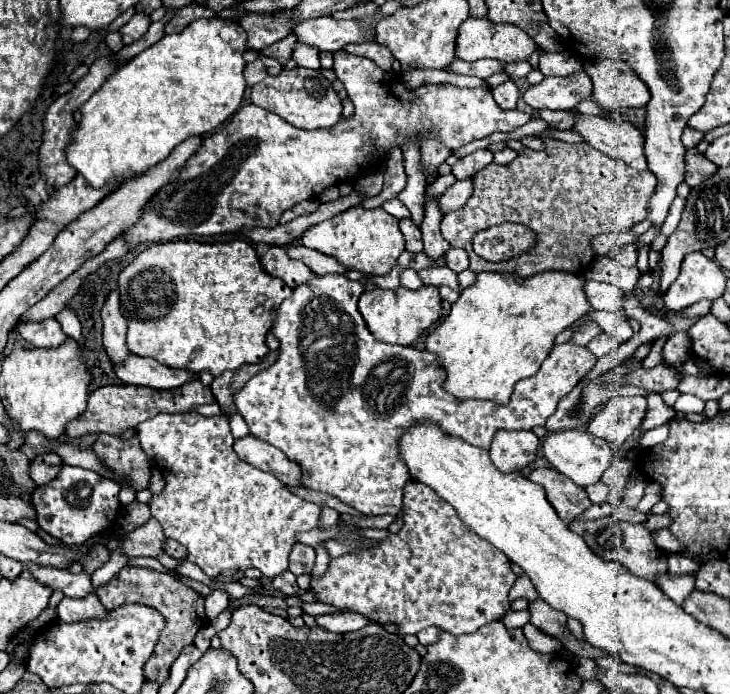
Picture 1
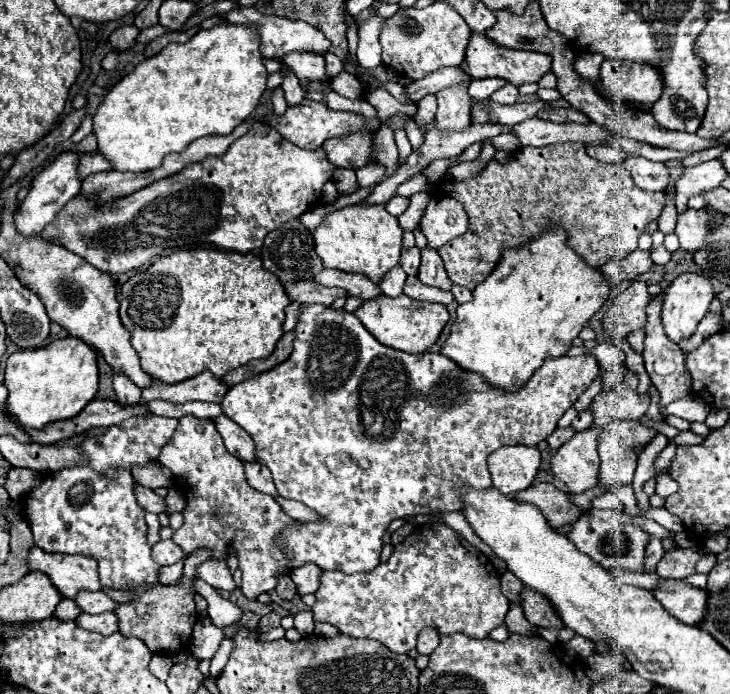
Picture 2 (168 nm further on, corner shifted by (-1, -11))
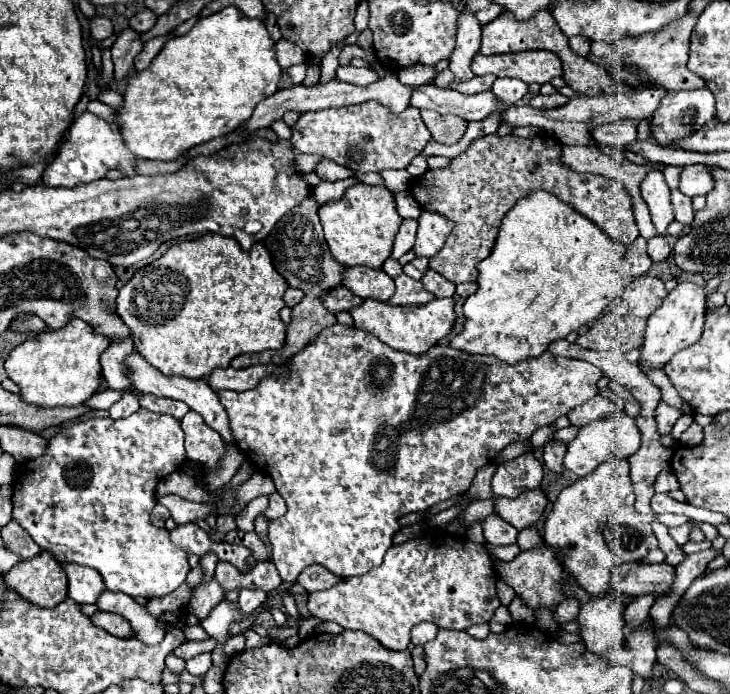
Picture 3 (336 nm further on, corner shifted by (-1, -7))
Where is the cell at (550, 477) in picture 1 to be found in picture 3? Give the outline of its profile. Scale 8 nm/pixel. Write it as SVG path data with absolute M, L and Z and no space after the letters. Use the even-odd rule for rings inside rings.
M532 489L520 493L516 499L498 497L494 505L494 513L498 513L502 519L506 519L510 525L514 525L518 531L524 527L534 525L544 509L548 505L548 499L542 489Z

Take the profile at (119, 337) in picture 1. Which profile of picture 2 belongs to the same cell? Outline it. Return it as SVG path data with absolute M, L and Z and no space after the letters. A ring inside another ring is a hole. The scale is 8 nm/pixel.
M114 373L114 391L116 391L116 401L120 405L132 405L132 403L140 403L140 395L142 389L136 387L128 377L124 377L122 373Z

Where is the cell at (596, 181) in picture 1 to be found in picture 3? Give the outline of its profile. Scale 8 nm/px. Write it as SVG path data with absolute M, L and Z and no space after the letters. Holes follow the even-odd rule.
M488 135L476 139L464 153L452 159L452 165L446 169L428 169L424 175L416 177L414 183L410 185L412 197L420 203L422 209L426 211L436 211L456 223L454 231L448 235L444 247L430 259L430 267L438 271L442 277L446 277L452 283L474 283L478 277L476 263L488 257L488 251L492 251L494 239L498 235L498 229L502 225L504 213L508 213L518 199L528 197L532 191L548 191L562 199L568 207L576 209L580 215L588 217L592 223L596 223L610 239L616 239L624 247L630 247L636 237L638 237L638 227L634 221L634 211L632 211L632 197L628 189L604 175L592 175L592 173L576 173L562 161L562 143L556 141L552 135L536 135L530 139L522 139L516 135Z

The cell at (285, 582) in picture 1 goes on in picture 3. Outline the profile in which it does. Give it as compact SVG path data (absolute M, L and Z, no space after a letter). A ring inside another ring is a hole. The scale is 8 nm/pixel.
M262 515L256 517L256 535L264 541L264 545L268 549L268 561L272 561L272 545L268 541L268 519L262 519Z

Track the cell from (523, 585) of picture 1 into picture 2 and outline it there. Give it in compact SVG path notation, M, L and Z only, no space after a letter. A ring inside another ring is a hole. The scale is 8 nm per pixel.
M506 569L506 571L504 571L504 575L502 575L500 579L502 579L502 593L504 593L504 595L506 595L510 601L520 603L522 583L516 579L516 575L514 575L510 569Z

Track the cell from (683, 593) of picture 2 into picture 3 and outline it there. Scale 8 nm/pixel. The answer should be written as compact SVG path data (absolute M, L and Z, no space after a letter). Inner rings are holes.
M620 563L612 573L612 587L620 593L628 593L634 597L640 595L652 595L652 593L664 593L672 589L676 577L676 569L658 563L658 565L646 565L646 563Z

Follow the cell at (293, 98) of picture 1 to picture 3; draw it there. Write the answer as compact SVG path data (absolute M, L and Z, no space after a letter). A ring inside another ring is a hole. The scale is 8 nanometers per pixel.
M372 101L340 109L306 111L292 127L292 145L300 153L316 153L360 173L404 169L430 139L432 135L420 117L420 109L408 107L408 111L392 115Z

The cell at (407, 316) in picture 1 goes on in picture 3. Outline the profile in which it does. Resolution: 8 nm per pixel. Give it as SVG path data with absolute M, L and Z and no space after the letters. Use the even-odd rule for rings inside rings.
M364 299L360 305L350 309L356 327L364 327L364 331L376 335L382 343L406 351L406 353L426 353L434 347L442 337L446 337L456 319L454 299L434 299L426 305L390 305L376 303L374 299Z

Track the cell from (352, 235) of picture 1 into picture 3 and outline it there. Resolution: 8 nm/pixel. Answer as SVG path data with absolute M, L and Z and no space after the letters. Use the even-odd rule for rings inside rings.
M364 183L346 189L340 201L322 205L318 209L318 217L324 227L324 239L330 247L332 257L344 267L364 265L370 269L382 269L382 263L392 255L394 237L402 223L402 217L394 205L392 191Z

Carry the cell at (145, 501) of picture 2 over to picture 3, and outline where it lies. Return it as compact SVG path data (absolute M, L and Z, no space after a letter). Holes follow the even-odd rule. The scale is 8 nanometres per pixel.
M162 495L162 497L156 497L156 501L164 507L168 507L176 525L184 525L184 523L190 523L194 519L204 519L210 513L208 505L192 503L192 501L180 499L178 495Z

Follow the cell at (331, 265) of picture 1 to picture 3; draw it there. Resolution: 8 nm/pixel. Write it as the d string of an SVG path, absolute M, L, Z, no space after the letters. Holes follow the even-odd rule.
M348 267L342 271L342 285L354 291L362 299L376 299L376 301L388 301L394 293L394 279L390 279L384 271L368 271L368 267Z

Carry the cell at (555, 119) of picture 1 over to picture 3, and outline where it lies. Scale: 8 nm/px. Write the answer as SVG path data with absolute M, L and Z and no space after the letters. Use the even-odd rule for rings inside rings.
M554 93L554 95L536 95L532 97L530 105L536 109L556 109L556 107L564 107L568 101L570 101L568 97Z

